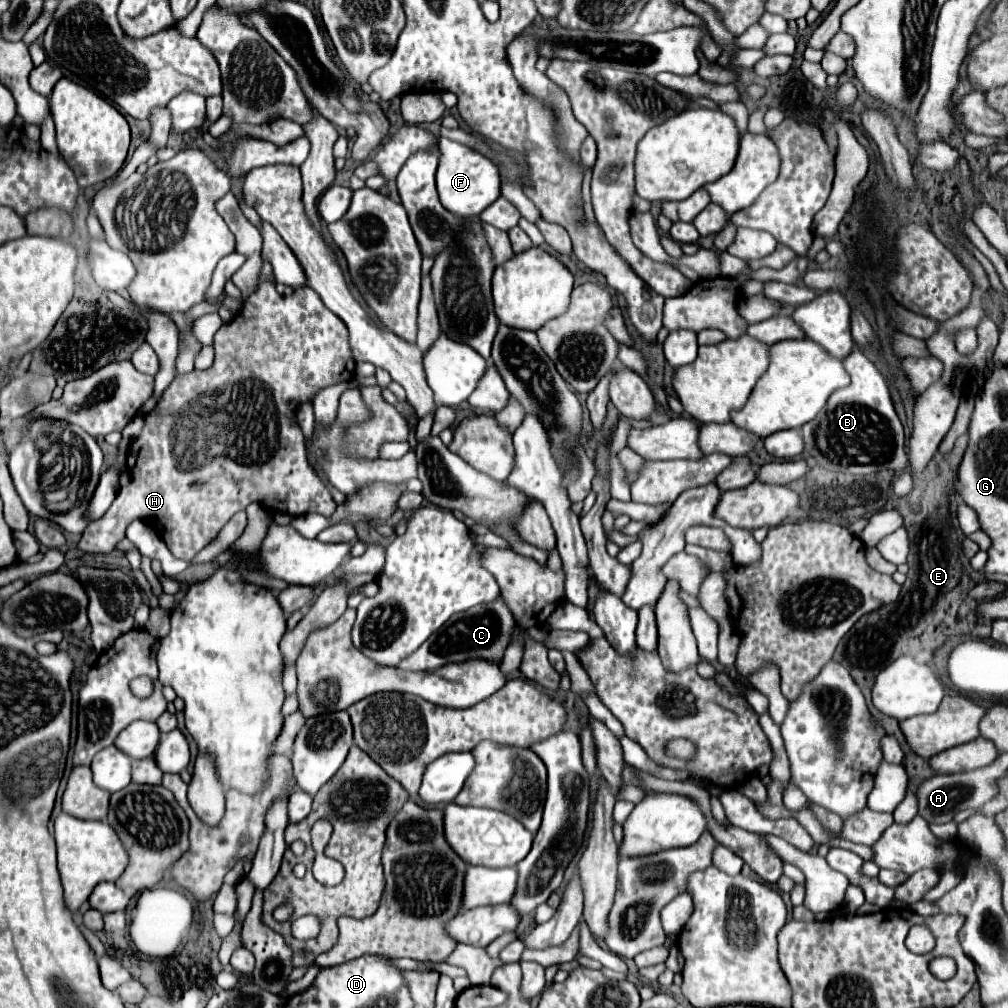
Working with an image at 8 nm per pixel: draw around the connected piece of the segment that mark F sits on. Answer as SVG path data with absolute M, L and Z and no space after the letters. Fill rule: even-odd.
M440 137L438 147L440 147L440 165L436 171L436 185L442 205L450 213L460 217L480 215L500 195L500 177L496 165L482 153L472 151L470 147L450 141L446 137Z

